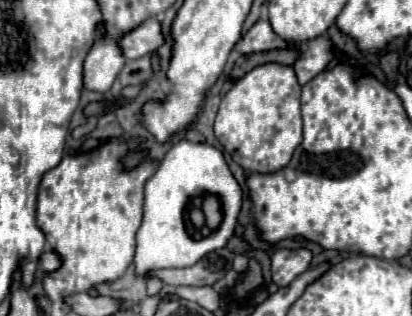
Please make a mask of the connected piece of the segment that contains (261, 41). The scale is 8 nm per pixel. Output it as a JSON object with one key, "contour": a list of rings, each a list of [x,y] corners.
{"contour":[[[259,18],[243,36],[241,40],[235,44],[235,50],[239,54],[255,54],[255,52],[265,52],[265,50],[273,50],[275,48],[287,48],[289,42],[283,40],[281,36],[277,36],[269,24],[267,18]]]}

